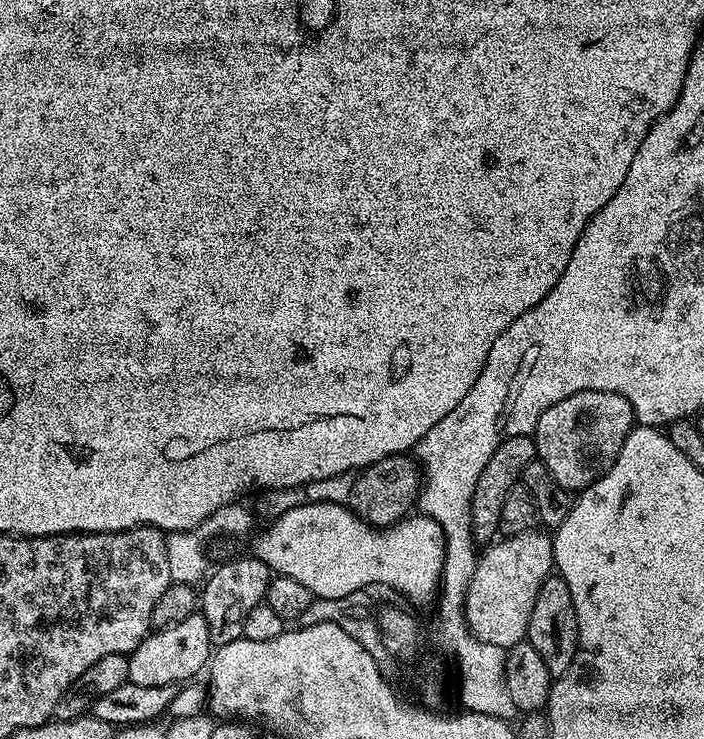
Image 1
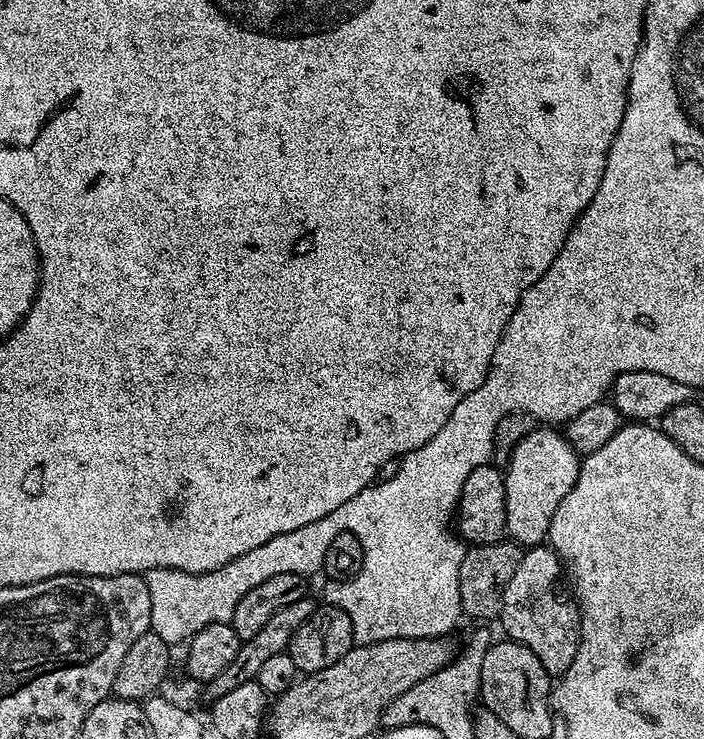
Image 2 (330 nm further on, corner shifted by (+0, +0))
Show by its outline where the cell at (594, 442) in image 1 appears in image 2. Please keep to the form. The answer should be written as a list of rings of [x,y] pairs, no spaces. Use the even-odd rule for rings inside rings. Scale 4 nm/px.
[[[537,426],[518,446],[514,446],[514,454],[508,460],[504,472],[504,489],[506,490],[506,536],[507,539],[521,546],[540,546],[547,541],[550,522],[554,522],[554,510],[558,510],[558,502],[574,490],[574,482],[578,482],[581,457],[570,446],[563,431],[552,426]]]

